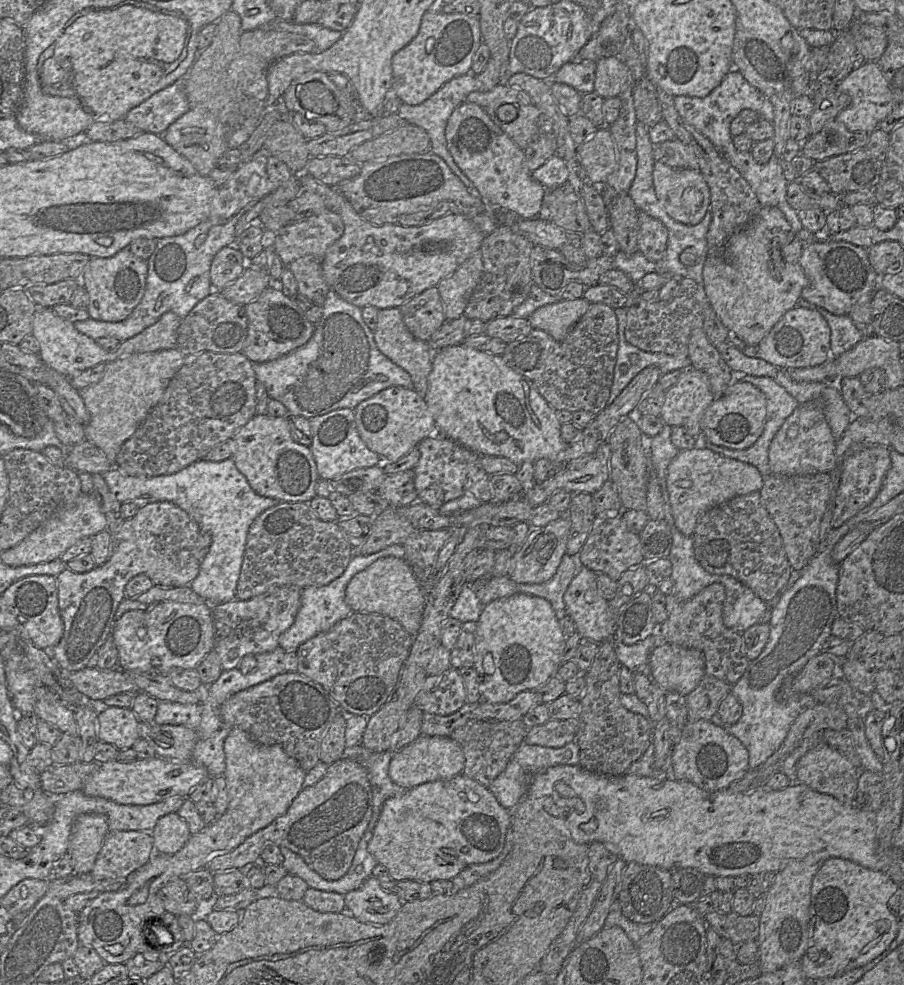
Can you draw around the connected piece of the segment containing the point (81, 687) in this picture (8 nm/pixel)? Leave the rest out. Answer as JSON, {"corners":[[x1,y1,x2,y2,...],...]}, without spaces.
{"corners":[[94,665,69,673,73,686,92,701,103,701,119,694,140,693,137,685,127,676,124,670,115,668,101,670]]}

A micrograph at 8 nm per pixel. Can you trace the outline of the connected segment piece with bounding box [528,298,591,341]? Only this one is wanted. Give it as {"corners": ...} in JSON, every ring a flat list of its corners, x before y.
{"corners":[[584,298,561,300,538,308,528,320,533,329,543,330,556,341,562,341,587,312,590,304]]}

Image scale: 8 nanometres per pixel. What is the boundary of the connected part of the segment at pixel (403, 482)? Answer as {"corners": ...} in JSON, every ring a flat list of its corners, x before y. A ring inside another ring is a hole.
{"corners":[[413,470,386,475,376,493,393,506,406,506,418,501]]}

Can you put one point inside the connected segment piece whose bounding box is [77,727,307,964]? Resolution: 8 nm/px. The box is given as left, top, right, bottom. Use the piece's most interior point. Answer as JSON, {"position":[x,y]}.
{"position":[262,780]}

